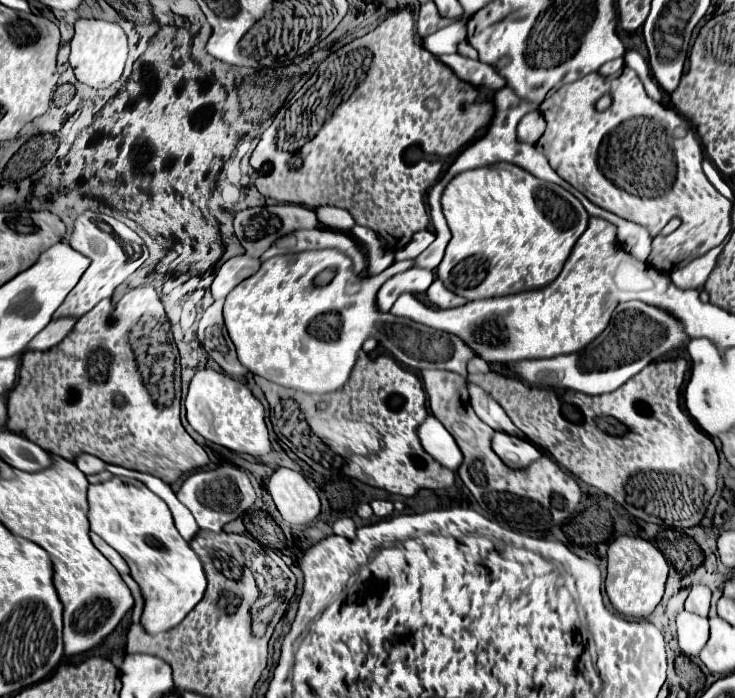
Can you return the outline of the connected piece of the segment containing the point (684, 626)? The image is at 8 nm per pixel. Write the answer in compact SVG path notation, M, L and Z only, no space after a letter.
M689 611L679 613L677 617L677 639L685 655L697 657L709 639L709 623L705 617L693 615Z

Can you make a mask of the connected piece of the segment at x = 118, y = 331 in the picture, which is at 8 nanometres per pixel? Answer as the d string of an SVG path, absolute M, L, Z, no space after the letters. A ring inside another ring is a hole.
M141 285L131 289L117 305L111 305L111 299L101 301L89 313L85 313L69 335L47 351L27 351L21 359L19 379L7 399L9 419L7 429L19 435L25 435L29 441L45 447L45 451L73 461L79 453L97 455L105 463L121 465L127 469L143 471L163 479L165 483L177 481L183 473L205 467L209 457L205 449L193 441L193 437L185 431L179 419L179 407L157 409L149 399L149 391L145 389L141 373L138 371L135 355L129 347L127 335L135 325L133 319L141 315L141 311L149 311L149 307L157 307L157 291L151 285ZM135 407L145 407L137 409ZM125 415L129 415L129 429L125 429Z

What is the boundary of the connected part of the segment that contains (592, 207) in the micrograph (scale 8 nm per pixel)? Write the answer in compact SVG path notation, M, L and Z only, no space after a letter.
M573 189L571 193L583 203L583 207L587 209L589 215L607 219L609 223L613 223L613 225L617 227L617 239L619 239L619 243L623 245L623 249L625 249L627 253L631 253L631 255L637 257L639 261L647 261L647 257L649 257L649 253L651 253L651 235L649 235L649 231L647 231L643 225L631 223L631 221L627 221L627 219L617 217L615 213L609 213L609 211L597 207L597 205L591 203L587 197L583 197L583 193L579 193L579 191L575 191L575 189Z

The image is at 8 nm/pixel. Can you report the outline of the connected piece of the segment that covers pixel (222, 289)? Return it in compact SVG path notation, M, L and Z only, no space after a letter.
M237 255L237 257L227 259L219 267L219 271L215 275L215 281L211 285L213 297L215 299L225 299L233 287L237 287L243 279L251 277L259 267L261 267L261 261L253 259L249 255Z

